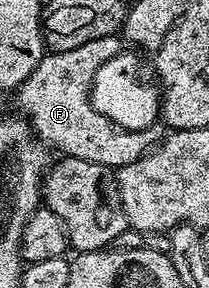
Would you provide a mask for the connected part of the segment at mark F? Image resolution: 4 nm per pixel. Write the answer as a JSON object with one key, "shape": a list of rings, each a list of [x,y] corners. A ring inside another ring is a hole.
{"shape":[[[116,35],[95,38],[95,42],[86,42],[75,50],[49,52],[41,57],[39,66],[35,66],[33,73],[16,89],[20,115],[29,121],[34,137],[42,144],[50,149],[58,148],[66,157],[95,162],[110,170],[135,162],[149,151],[148,131],[125,131],[92,106],[90,88],[96,71],[109,60],[111,50],[122,47],[120,44],[123,44],[122,37]]]}

